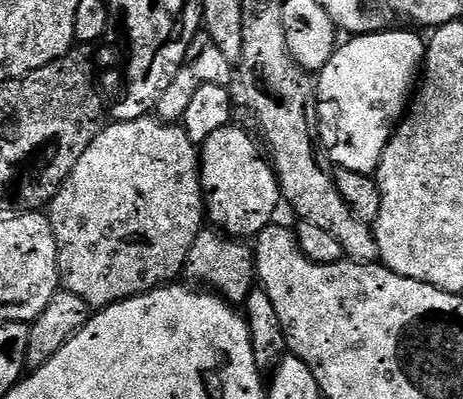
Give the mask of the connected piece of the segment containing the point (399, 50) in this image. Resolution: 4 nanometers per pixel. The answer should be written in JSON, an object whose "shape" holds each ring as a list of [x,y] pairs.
{"shape":[[[371,32],[367,36],[351,36],[348,44],[340,43],[333,58],[317,73],[317,95],[320,101],[332,100],[339,111],[339,141],[331,152],[332,165],[345,170],[357,170],[368,174],[378,169],[385,146],[391,140],[391,133],[402,121],[413,96],[423,66],[423,57],[427,55],[424,37],[415,32]]]}

